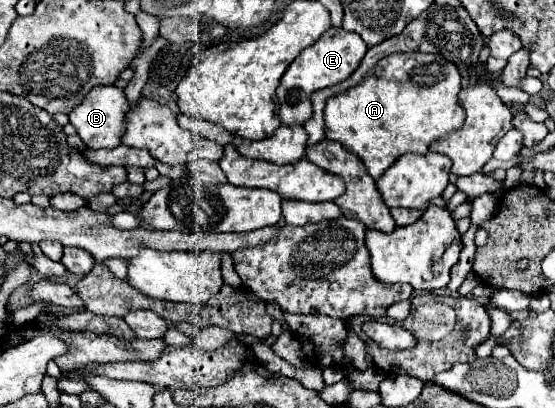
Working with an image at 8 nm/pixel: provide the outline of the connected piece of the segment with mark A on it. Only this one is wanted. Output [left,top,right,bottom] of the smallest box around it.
[324,53,464,179]

